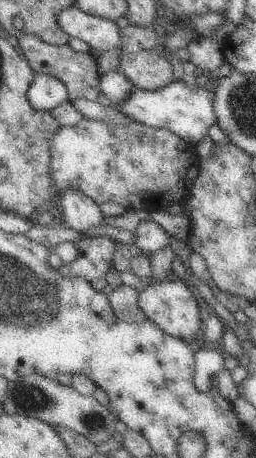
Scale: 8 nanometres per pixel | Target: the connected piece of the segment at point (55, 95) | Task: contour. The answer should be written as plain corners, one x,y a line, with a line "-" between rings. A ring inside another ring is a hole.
34,74
27,91
27,100
35,110
51,111
68,99
68,88
64,82
48,74

